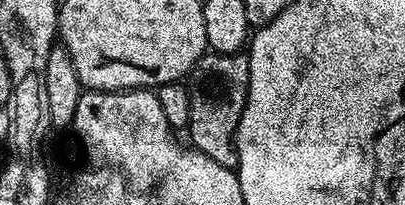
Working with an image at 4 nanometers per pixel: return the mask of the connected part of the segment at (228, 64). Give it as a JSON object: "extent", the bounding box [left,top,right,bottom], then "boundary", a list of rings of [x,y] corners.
{"extent":[189,51,249,170],"boundary":[[[208,51],[189,73],[190,143],[201,154],[213,158],[221,166],[235,170],[239,167],[239,153],[235,150],[235,135],[249,94],[249,62],[243,52],[221,54]]]}

